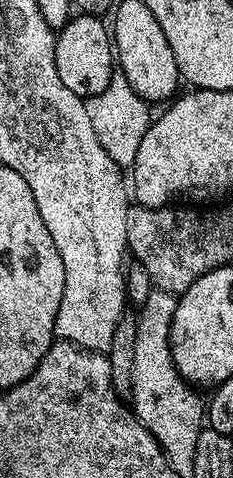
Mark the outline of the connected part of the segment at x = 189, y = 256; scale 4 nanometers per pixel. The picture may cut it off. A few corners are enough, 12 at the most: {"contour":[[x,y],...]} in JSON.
{"contour":[[135,208],[130,253],[181,295],[202,276],[203,212]]}

